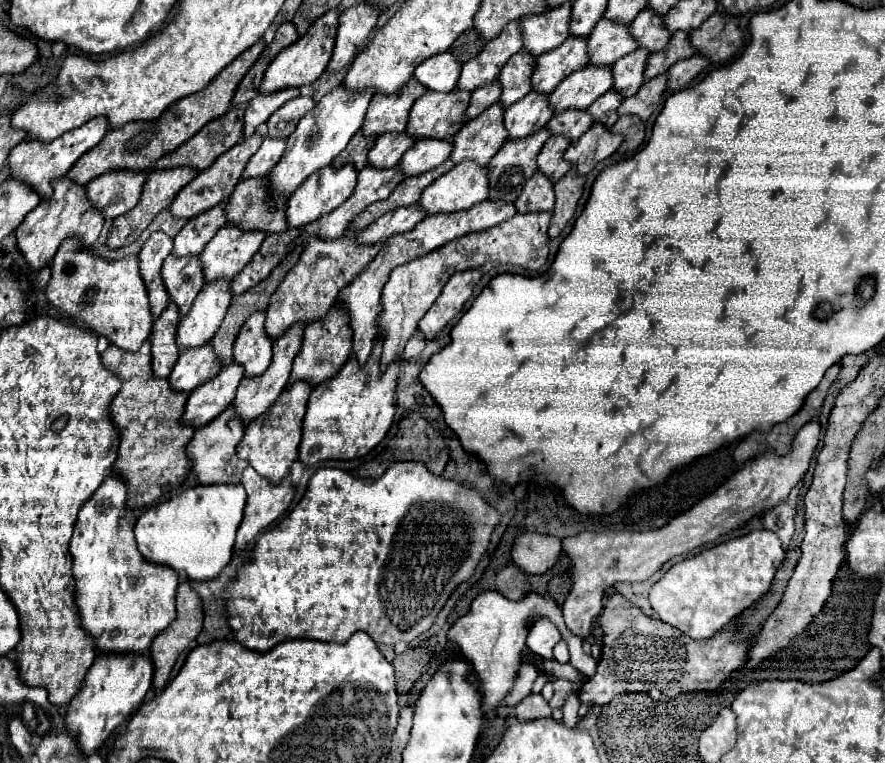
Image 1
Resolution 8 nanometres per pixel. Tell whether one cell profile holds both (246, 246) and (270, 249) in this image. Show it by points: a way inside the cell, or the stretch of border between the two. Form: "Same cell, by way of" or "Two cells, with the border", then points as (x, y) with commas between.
Two cells, with the border (230, 281), (241, 270), (244, 270), (244, 267), (259, 251), (261, 244), (268, 235)

